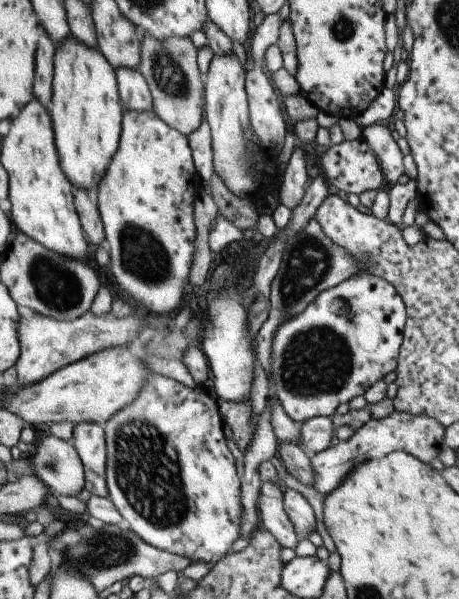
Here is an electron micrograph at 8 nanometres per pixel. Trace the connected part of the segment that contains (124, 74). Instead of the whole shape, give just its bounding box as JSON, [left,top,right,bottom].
[116,67,152,111]

